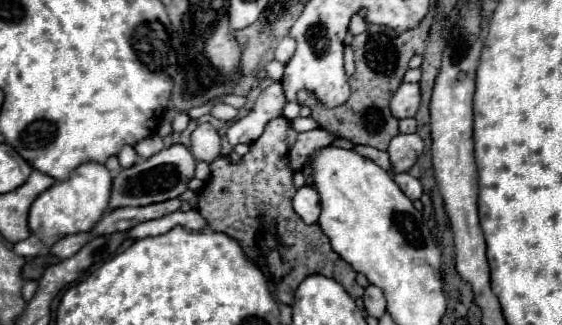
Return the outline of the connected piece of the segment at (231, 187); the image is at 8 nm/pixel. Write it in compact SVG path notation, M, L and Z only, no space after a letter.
M279 116L265 126L239 164L233 166L223 156L217 158L211 164L211 182L205 184L207 192L203 192L207 204L203 204L203 212L199 214L205 220L215 220L215 224L207 226L213 232L223 232L233 238L245 256L255 260L255 266L273 282L279 302L293 304L295 288L311 274L335 278L351 298L361 298L365 288L357 284L355 270L333 252L319 224L307 226L291 206L295 188L291 182L293 170L289 168L289 128L289 122Z

